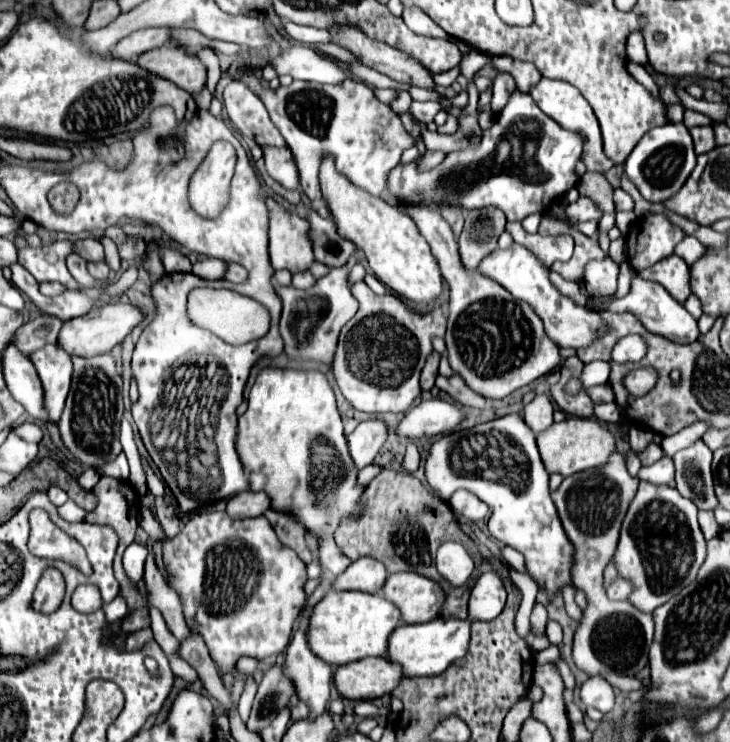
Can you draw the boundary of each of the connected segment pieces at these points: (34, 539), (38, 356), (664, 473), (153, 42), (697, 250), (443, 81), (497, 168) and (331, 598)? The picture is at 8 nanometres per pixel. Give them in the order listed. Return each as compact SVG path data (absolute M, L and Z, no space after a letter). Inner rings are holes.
M40 508L32 510L28 514L28 522L30 522L28 550L34 556L61 559L81 569L86 576L92 574L92 567L84 548L60 528L56 528L48 520L48 514L44 510Z
M50 344L50 346L42 348L40 352L34 352L30 356L30 360L34 362L42 388L44 388L48 422L58 424L58 418L64 410L64 402L66 402L66 396L70 390L72 360L56 344Z
M664 456L656 464L640 468L638 478L646 480L646 482L654 482L654 484L670 484L674 480L674 462L672 462L672 458Z
M144 28L144 30L138 30L138 32L126 36L124 40L120 40L116 44L112 56L130 60L132 56L138 56L146 50L154 50L166 42L170 42L170 30L168 28Z
M686 236L686 238L676 246L676 254L682 256L688 266L692 266L692 264L704 254L704 250L706 250L706 248L704 248L694 236Z
M456 66L456 68L452 68L447 72L442 72L440 74L434 74L432 71L430 71L430 74L432 74L432 78L436 80L436 84L438 86L442 86L442 88L448 88L458 76L460 76L460 66Z
M516 90L508 106L498 114L496 124L490 130L484 130L480 146L460 152L450 152L440 166L428 172L418 172L416 162L398 164L390 172L386 188L388 188L388 200L396 204L402 202L412 202L412 204L426 202L434 206L452 204L452 206L462 206L464 210L496 206L506 214L508 222L520 222L530 214L550 210L552 202L558 196L564 196L570 188L574 188L584 172L586 166L582 162L582 136L578 132L570 132L558 126L558 122L542 114L542 110L536 106L530 94L522 94L520 90Z
M328 592L322 602L314 606L308 622L310 650L326 664L348 664L368 656L386 656L388 636L400 624L398 608L380 594L366 592Z

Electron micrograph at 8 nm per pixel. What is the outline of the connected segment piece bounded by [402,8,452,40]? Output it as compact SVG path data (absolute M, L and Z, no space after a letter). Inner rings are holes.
M408 8L404 10L402 14L406 26L416 32L416 34L422 34L422 36L430 36L430 38L440 38L440 40L452 40L438 24L434 24L422 10L418 8Z

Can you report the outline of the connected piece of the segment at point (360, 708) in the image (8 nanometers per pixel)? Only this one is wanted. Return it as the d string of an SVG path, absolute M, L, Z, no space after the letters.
M360 701L355 704L354 712L360 717L387 716L389 710L385 707L378 708L370 701Z

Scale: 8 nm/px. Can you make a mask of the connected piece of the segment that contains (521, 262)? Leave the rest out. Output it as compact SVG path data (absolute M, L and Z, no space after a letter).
M512 244L508 250L494 250L490 256L486 256L478 272L486 274L486 278L494 278L494 282L502 284L514 298L526 302L532 306L532 310L542 318L546 334L560 346L560 348L582 348L588 346L596 336L606 332L604 322L600 320L598 312L588 312L584 306L574 304L570 298L562 296L548 280L548 270L538 262L538 258L528 252L520 244Z

